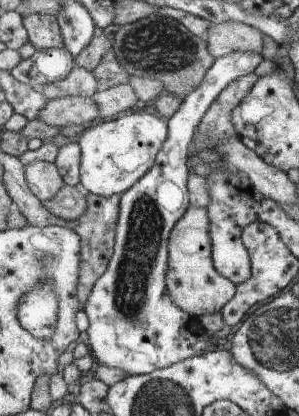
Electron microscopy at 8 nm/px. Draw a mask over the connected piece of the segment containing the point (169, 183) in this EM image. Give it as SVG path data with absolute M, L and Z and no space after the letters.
M235 51L216 58L214 65L208 70L203 83L196 90L191 91L182 100L176 113L169 117L167 139L162 149L155 155L155 163L146 174L140 178L130 190L120 196L120 215L118 229L115 233L115 247L111 261L108 262L106 271L94 285L90 297L85 301L82 309L89 319L88 333L89 351L93 358L103 366L121 369L128 376L149 374L153 371L168 368L172 363L185 359L201 356L208 347L210 337L198 335L190 329L190 314L174 303L167 291L167 275L169 271L170 235L176 222L187 211L188 189L188 143L194 141L192 135L197 131L208 108L216 101L235 79L252 73L263 57L258 52Z

